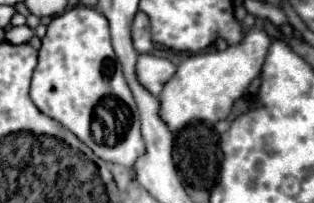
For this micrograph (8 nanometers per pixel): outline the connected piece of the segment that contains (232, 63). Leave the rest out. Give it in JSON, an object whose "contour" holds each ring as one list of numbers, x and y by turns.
{"contour":[[251,27,243,31,243,37,237,45,229,45,225,51,213,49,183,59,177,67,177,75,173,75,173,79,165,85,165,91,159,95,161,117,165,123,169,123,169,129,179,129,189,121,217,123,227,119,235,101,243,97,251,81,259,77,269,45,269,35,259,27]]}

